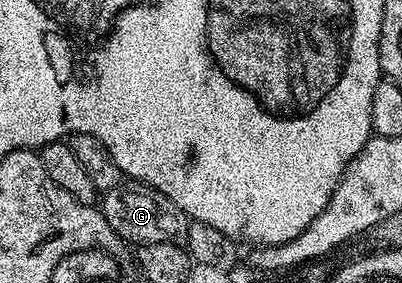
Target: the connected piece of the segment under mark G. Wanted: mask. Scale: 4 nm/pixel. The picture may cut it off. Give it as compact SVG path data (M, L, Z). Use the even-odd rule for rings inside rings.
M139 182L122 183L118 188L107 190L102 197L100 210L110 227L127 244L153 245L162 242L183 242L188 235L190 219L170 199L156 189Z

